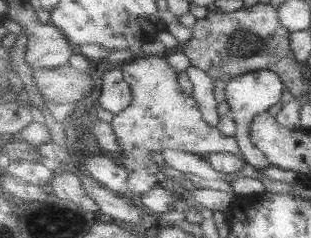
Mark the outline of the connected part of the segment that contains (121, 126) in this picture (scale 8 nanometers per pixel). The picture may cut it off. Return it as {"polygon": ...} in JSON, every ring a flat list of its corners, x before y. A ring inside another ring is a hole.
{"polygon":[[148,56,148,57,136,57,133,59,130,59,129,61,121,64,123,68,123,74,124,79,130,84,132,94,133,94,133,103,125,110,122,111,118,116,114,117,113,121,111,122,111,125,114,127,114,132,116,133,116,138,118,138,118,144,120,144,120,148,124,150,125,153,127,153,128,156,125,157,126,165,125,168,132,172,134,170,146,170,150,168,152,164,152,158,150,158,150,152,156,152,156,153,164,153,164,151,168,149,174,149,179,151,184,151,188,153,193,153,196,155,206,156,210,153,216,153,216,152,230,152,235,153,236,155,239,155,241,158,244,158,244,163,246,162,245,157,243,157,242,148,238,146,238,140,236,140,236,137,226,137,224,133,220,133,216,127,212,127,206,123,203,119,203,114,201,113,201,108,199,107,199,104,197,101,191,96,188,97,186,95,186,92,182,89,181,86,181,80,179,79,179,73,170,65,169,60,166,57,159,57,159,56]]}

